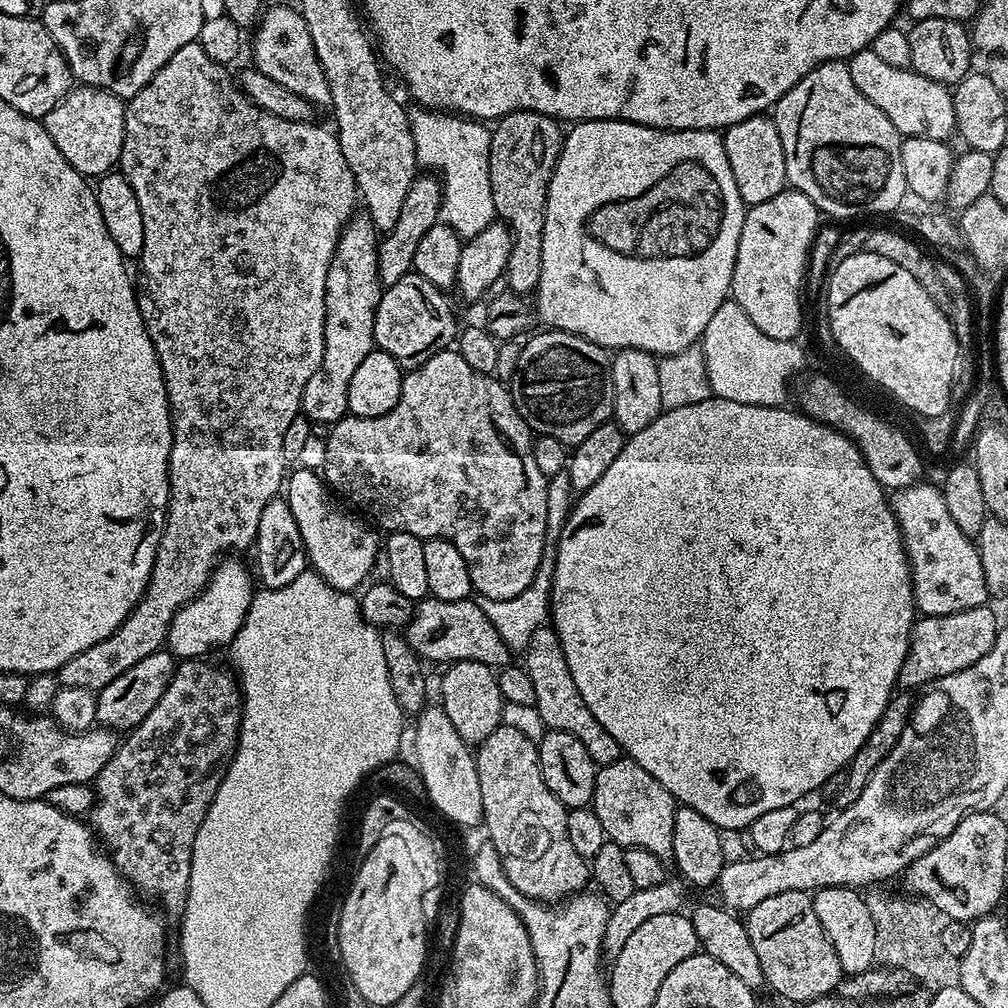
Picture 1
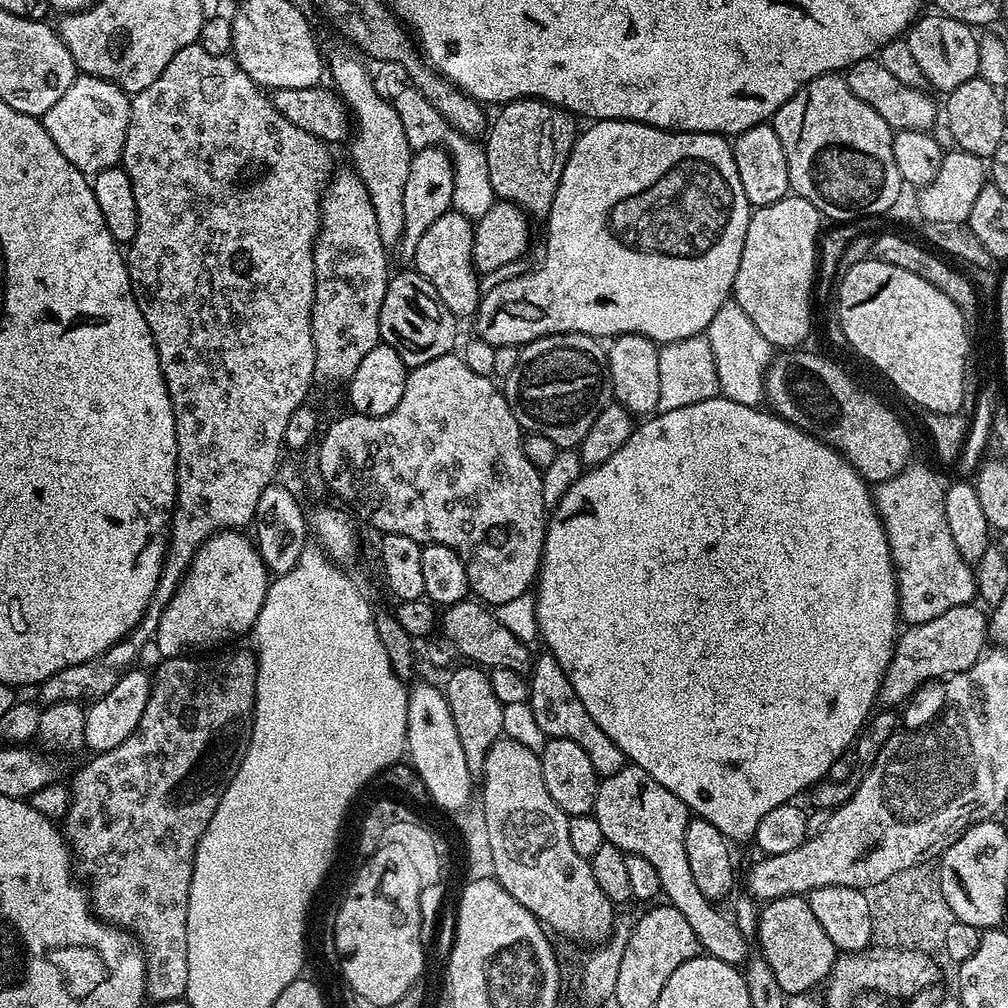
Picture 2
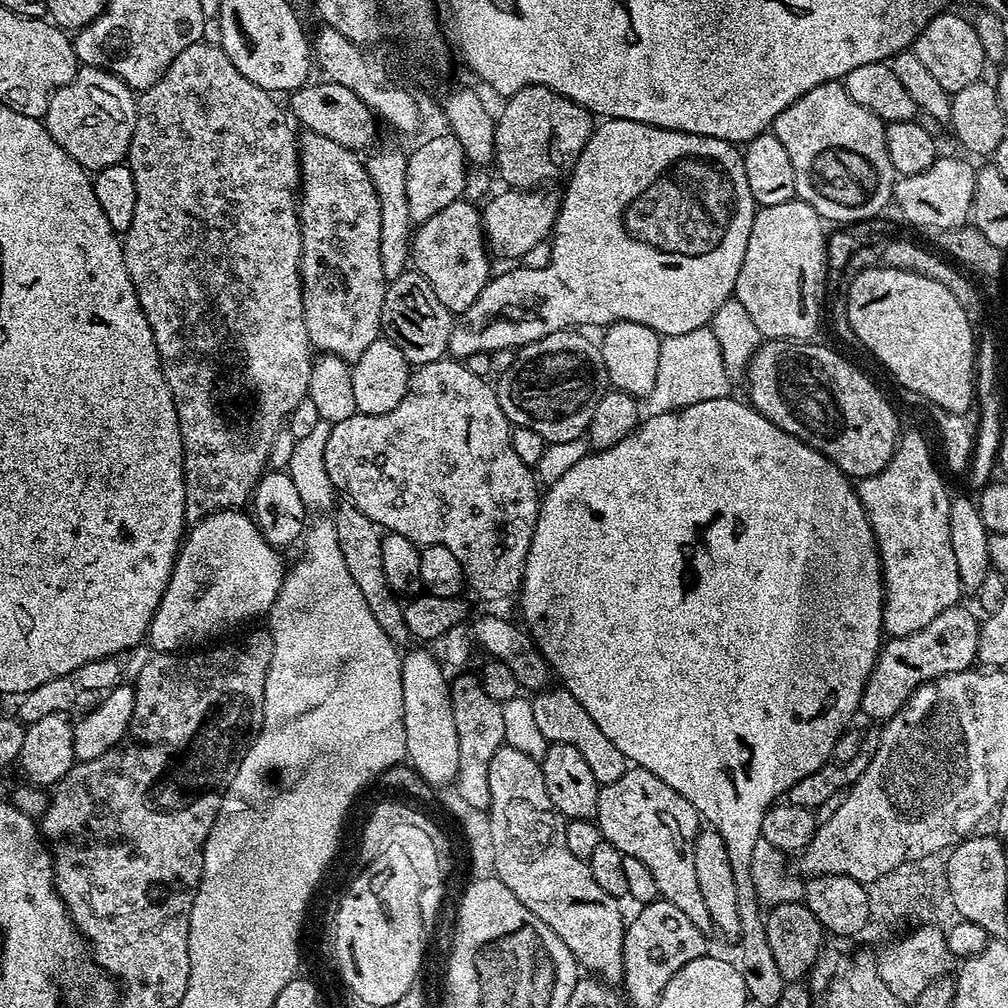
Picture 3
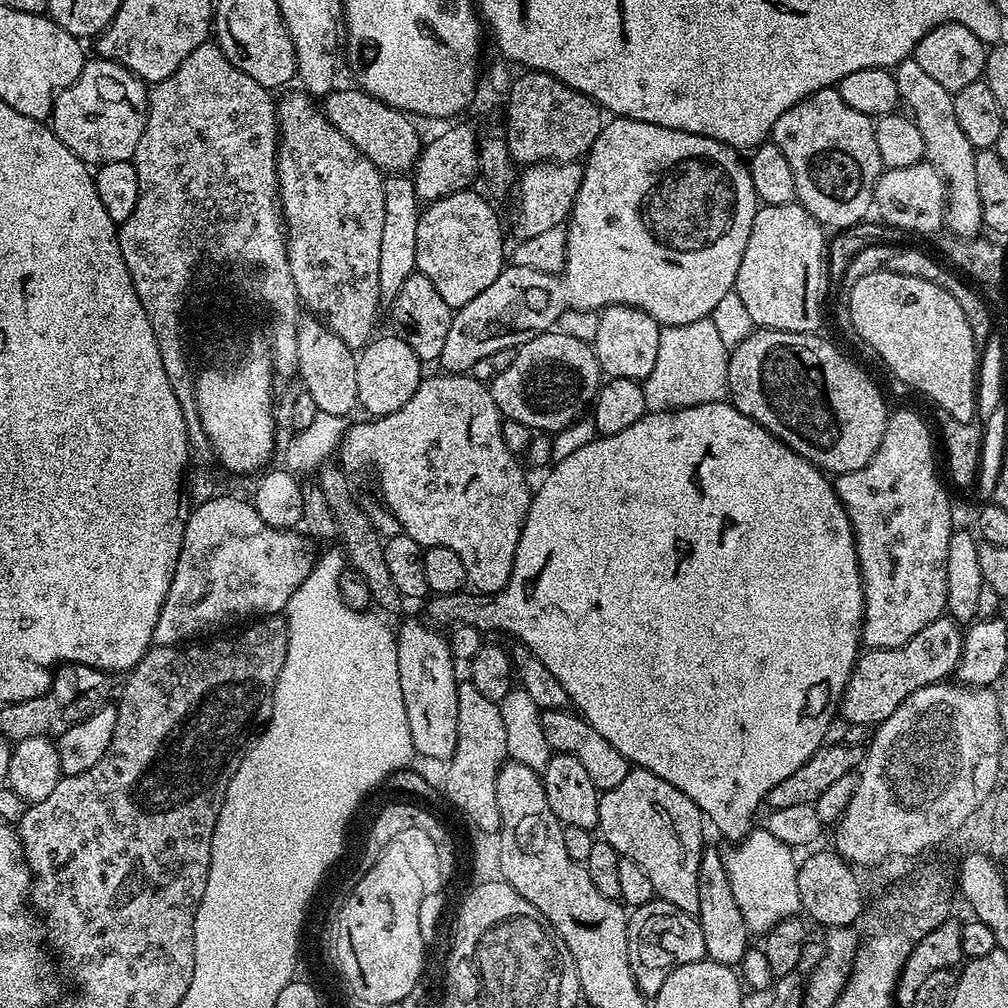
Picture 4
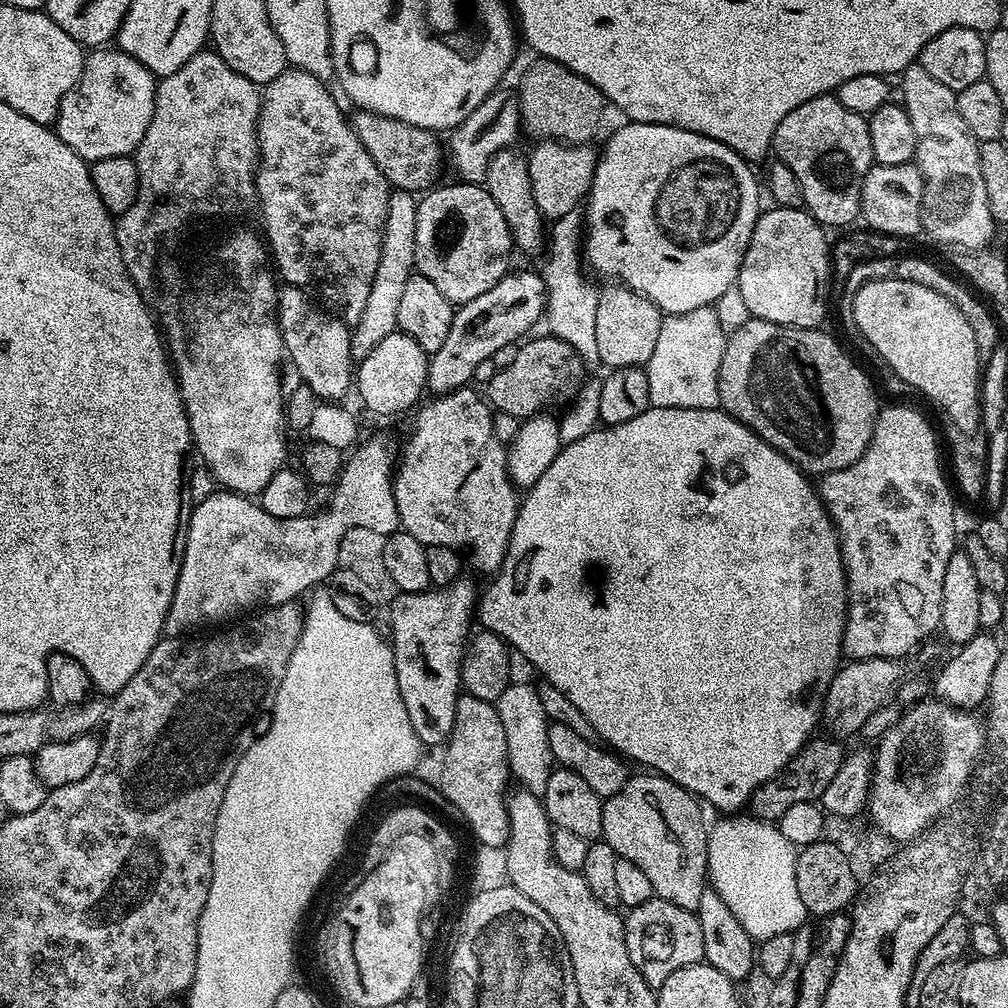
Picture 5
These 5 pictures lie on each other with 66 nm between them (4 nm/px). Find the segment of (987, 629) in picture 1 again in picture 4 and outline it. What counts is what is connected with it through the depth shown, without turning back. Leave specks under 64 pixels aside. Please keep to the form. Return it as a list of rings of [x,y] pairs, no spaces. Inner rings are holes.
[[[945,614],[930,622],[930,626],[918,630],[918,634],[901,648],[868,648],[861,651],[844,691],[842,716],[849,725],[879,725],[885,716],[894,714],[894,710],[898,710],[898,706],[914,694],[914,690],[947,681],[955,673],[963,649],[961,625]]]

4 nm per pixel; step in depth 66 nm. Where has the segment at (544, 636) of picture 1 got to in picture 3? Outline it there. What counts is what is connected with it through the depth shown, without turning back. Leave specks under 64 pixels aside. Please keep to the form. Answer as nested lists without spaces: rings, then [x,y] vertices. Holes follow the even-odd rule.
[[[549,686],[543,691],[535,693],[530,701],[536,724],[543,737],[548,740],[549,744],[565,744],[574,746],[574,750],[579,750],[598,783],[603,786],[610,782],[618,782],[618,778],[622,778],[622,774],[626,774],[630,765],[622,754],[622,750],[618,750],[618,746],[614,746],[614,742],[610,742],[610,738],[606,738],[606,734],[602,734],[602,730],[594,723],[594,718],[590,718],[590,714],[586,714],[582,702],[578,702],[578,698],[574,698],[574,694],[570,694],[570,690],[566,690],[562,686]]]

